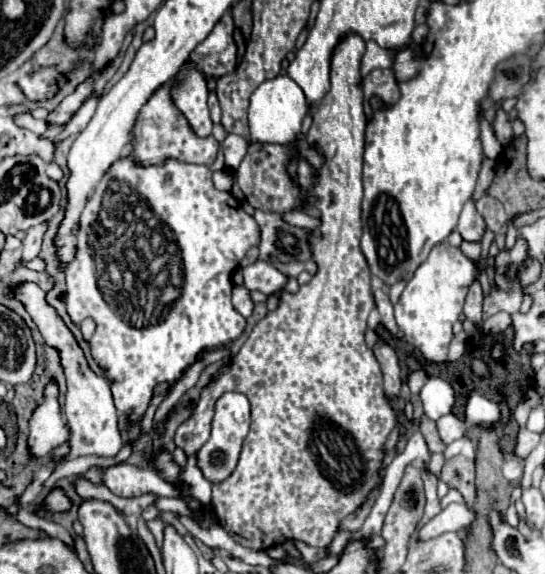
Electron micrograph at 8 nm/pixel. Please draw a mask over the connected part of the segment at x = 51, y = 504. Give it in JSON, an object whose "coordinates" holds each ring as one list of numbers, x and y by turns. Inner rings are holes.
{"coordinates":[[53,488,45,496,45,500,41,504,41,510,45,510,45,512,69,512,71,506,73,506,73,500,65,494,65,490]]}

